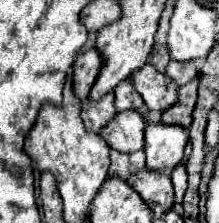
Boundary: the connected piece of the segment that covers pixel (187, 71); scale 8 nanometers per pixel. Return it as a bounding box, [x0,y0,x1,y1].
[165,61,197,85]

